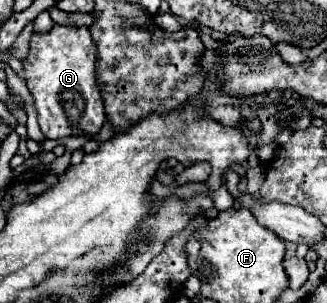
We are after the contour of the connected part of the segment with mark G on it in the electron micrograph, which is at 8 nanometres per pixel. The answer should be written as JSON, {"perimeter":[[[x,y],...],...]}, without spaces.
{"perimeter":[[[54,23],[48,33],[32,35],[30,51],[22,59],[22,69],[38,113],[38,125],[46,139],[60,139],[68,135],[92,137],[100,131],[106,113],[94,77],[96,61],[98,51],[88,27]]]}

